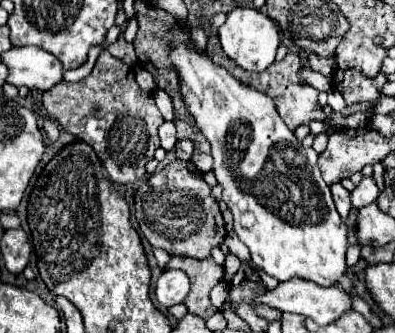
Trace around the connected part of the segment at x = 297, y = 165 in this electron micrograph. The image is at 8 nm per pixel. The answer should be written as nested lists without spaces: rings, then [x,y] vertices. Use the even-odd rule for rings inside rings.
[[[173,40],[171,62],[181,68],[181,94],[199,130],[211,144],[213,174],[223,188],[223,202],[233,214],[233,230],[249,248],[251,260],[279,282],[303,278],[321,286],[335,284],[347,270],[345,252],[349,240],[347,226],[343,224],[339,212],[335,212],[329,186],[321,178],[317,152],[313,148],[303,148],[295,134],[283,124],[283,120],[279,120],[271,96],[239,84],[225,68],[215,66],[205,52],[199,54],[191,40],[187,44]],[[285,144],[287,152],[271,152],[275,146],[285,148]]]

